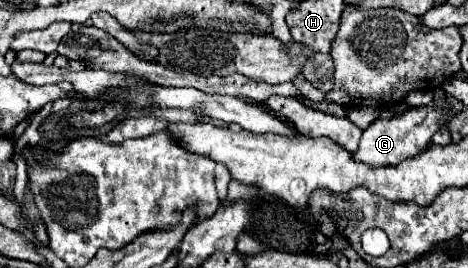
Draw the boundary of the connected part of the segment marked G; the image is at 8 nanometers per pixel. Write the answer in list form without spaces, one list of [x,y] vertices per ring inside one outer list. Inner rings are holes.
[[[434,103],[428,107],[420,107],[420,109],[410,109],[406,113],[402,113],[400,117],[392,117],[388,119],[378,119],[374,121],[368,129],[364,129],[362,139],[358,143],[358,151],[350,153],[352,159],[358,159],[360,163],[368,163],[370,167],[392,167],[398,165],[404,157],[408,155],[418,155],[418,151],[422,151],[422,147],[430,145],[430,137],[438,131],[440,123],[448,111],[448,103],[442,105],[442,109],[434,109]]]

